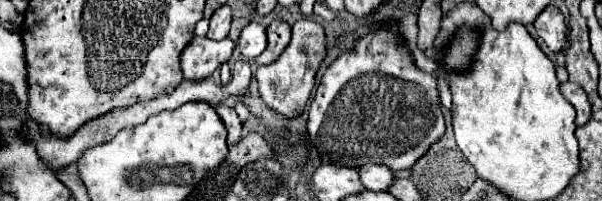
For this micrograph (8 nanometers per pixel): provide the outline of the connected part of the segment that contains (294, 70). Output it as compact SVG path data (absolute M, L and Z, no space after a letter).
M300 19L292 25L292 41L290 45L282 51L282 55L270 63L270 65L260 65L256 71L256 79L260 85L260 97L262 101L274 109L276 113L284 117L298 117L304 111L304 105L312 93L314 87L314 75L320 67L320 61L326 53L326 43L324 43L324 29L320 23L310 21L310 19Z

